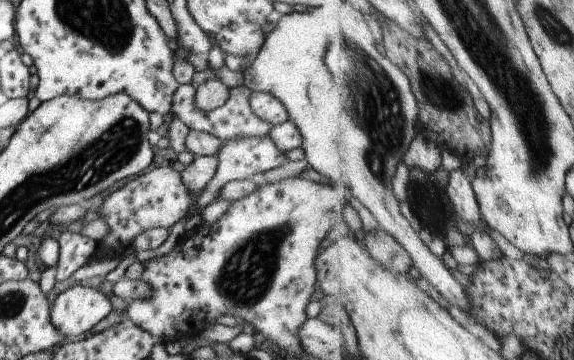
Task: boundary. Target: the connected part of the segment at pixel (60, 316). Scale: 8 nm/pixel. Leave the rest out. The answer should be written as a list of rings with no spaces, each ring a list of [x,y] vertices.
[[[81,285],[59,293],[49,311],[50,323],[61,333],[64,343],[91,332],[110,309],[108,299],[93,287]]]

